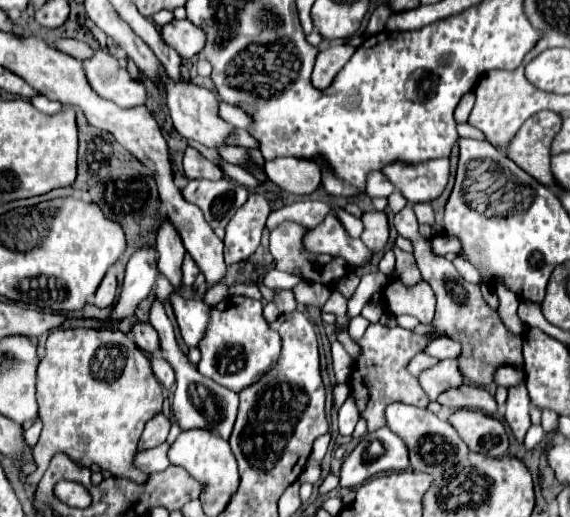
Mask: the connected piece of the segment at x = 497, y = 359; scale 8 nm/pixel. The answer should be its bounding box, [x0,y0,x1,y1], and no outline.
[395,205,523,387]

